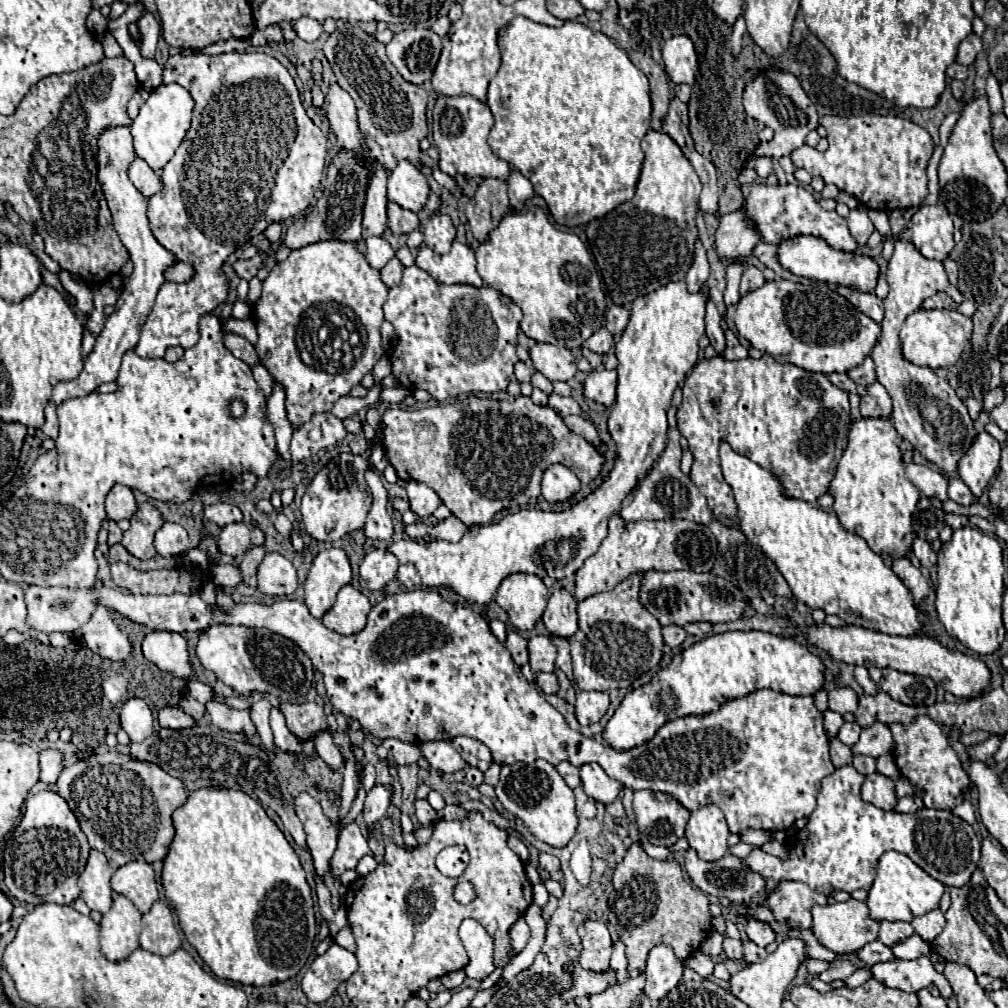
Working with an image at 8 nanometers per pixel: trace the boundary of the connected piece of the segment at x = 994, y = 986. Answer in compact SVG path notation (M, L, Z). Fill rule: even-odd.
M978 976L978 982L980 986L986 990L986 992L992 992L992 990L1000 990L1004 986L1004 982L1000 978L992 978L992 976Z

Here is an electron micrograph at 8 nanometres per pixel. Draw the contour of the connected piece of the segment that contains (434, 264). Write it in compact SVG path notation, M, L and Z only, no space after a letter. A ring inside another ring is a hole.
M454 242L448 254L436 254L426 244L420 246L420 252L416 256L416 264L422 270L428 270L432 278L436 278L442 284L472 284L482 286L482 278L476 272L476 256L470 250L470 246Z

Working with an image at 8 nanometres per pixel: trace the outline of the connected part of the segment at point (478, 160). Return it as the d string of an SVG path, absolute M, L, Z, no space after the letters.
M438 96L434 110L432 110L432 134L434 134L434 146L440 154L440 170L456 176L464 174L470 178L500 178L508 180L510 176L510 164L496 158L488 146L488 134L494 124L494 116L486 104L472 96Z

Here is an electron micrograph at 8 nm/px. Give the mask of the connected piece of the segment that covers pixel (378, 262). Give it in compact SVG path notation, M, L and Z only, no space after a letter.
M368 238L366 244L368 244L366 260L368 260L368 264L372 268L378 268L380 270L380 268L386 266L386 262L390 258L394 258L394 250L392 250L392 246L384 238Z

